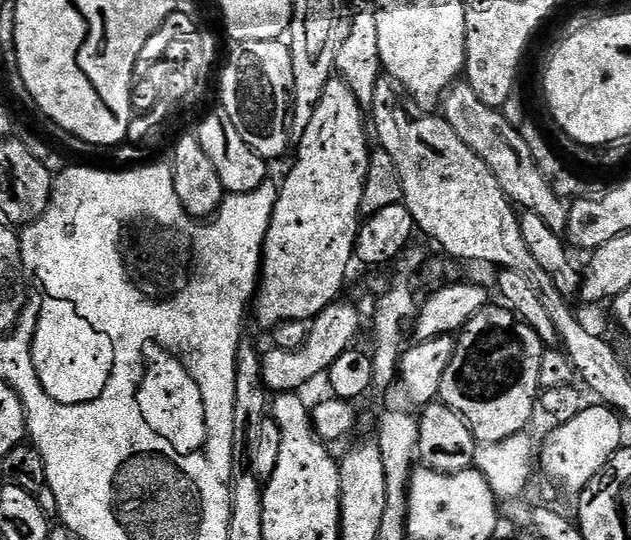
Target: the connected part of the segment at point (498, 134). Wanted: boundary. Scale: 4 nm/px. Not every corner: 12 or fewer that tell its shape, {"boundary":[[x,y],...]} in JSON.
{"boundary":[[460,79],[442,98],[454,135],[513,206],[567,230],[569,206],[519,128]]}

